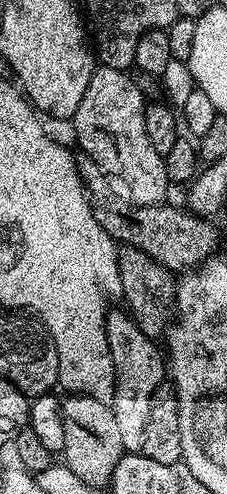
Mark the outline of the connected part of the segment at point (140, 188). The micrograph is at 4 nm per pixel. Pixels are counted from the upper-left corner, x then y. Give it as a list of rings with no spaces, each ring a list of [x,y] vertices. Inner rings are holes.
[[[98,66],[87,85],[87,93],[83,93],[83,101],[79,101],[71,126],[77,130],[80,150],[89,155],[106,176],[125,182],[124,190],[130,203],[139,207],[156,207],[166,202],[165,194],[171,190],[171,184],[164,158],[152,147],[147,128],[143,126],[146,96],[141,96],[140,89],[129,77],[124,71]]]

